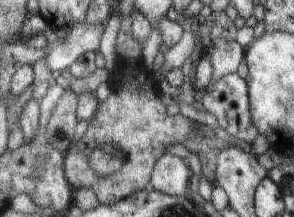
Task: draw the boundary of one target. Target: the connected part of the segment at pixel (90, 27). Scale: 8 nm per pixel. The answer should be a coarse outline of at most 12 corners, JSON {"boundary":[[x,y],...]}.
{"boundary":[[76,24],[50,52],[56,74],[88,52],[99,52],[105,25]]}

